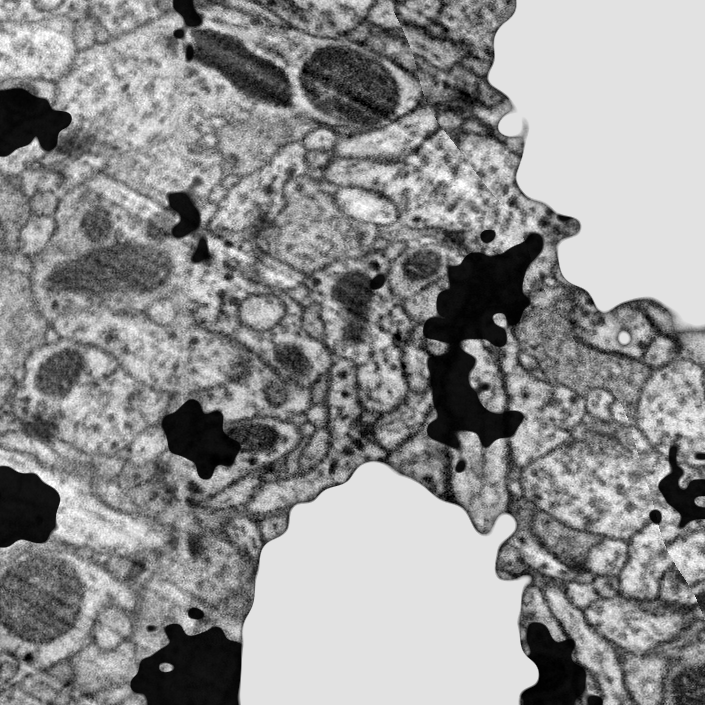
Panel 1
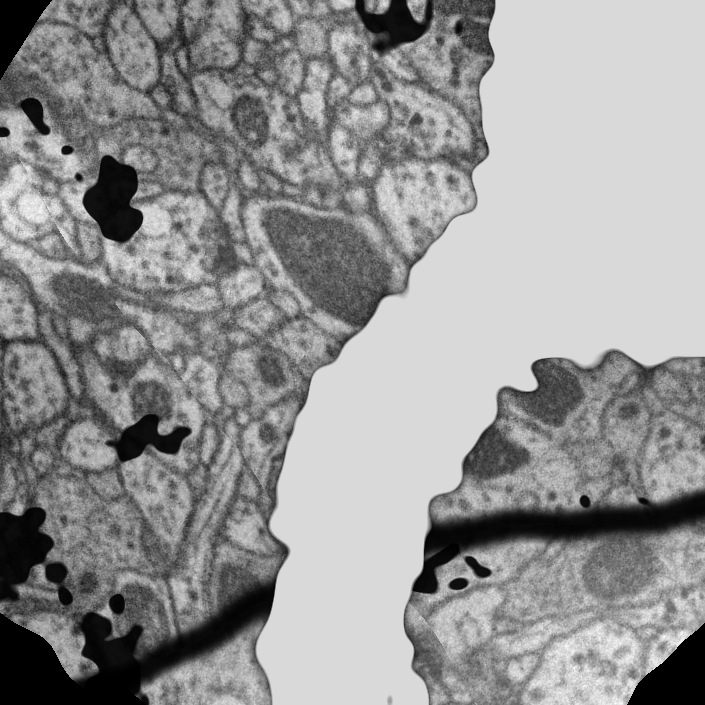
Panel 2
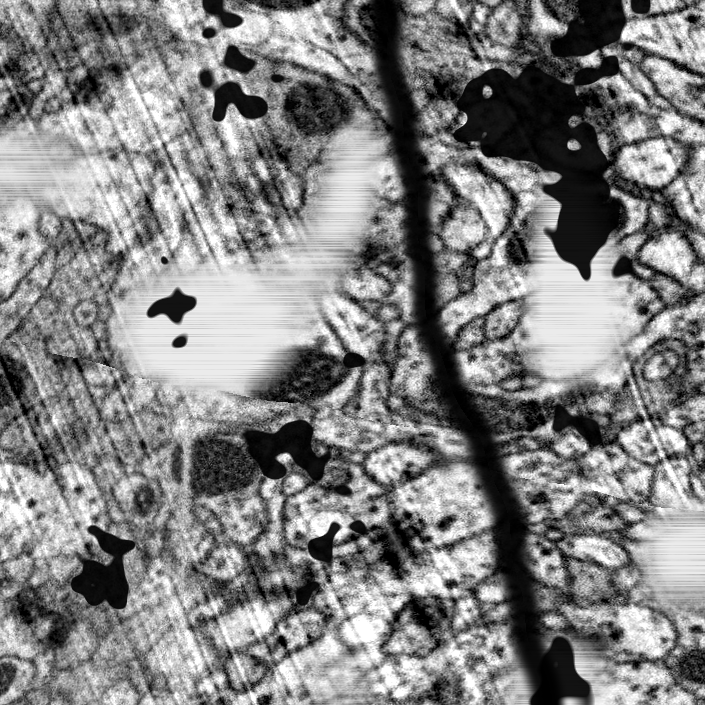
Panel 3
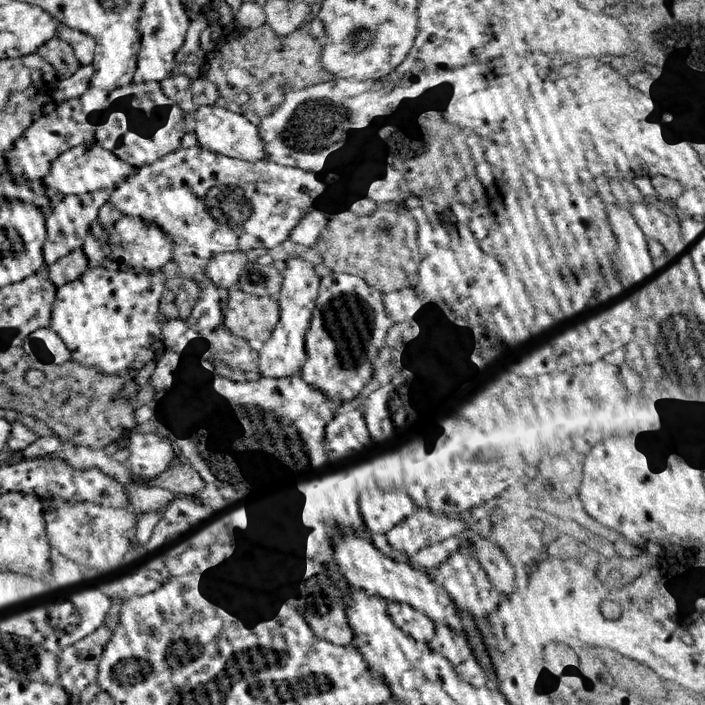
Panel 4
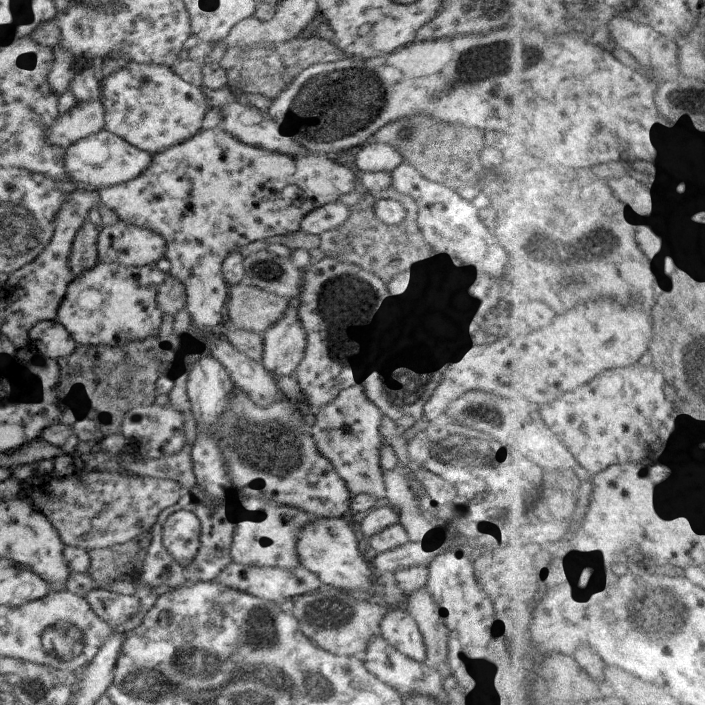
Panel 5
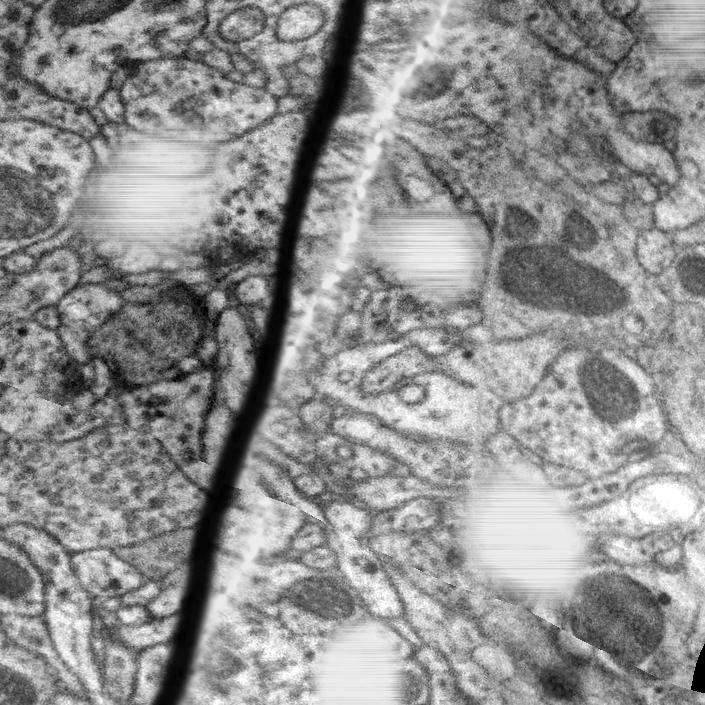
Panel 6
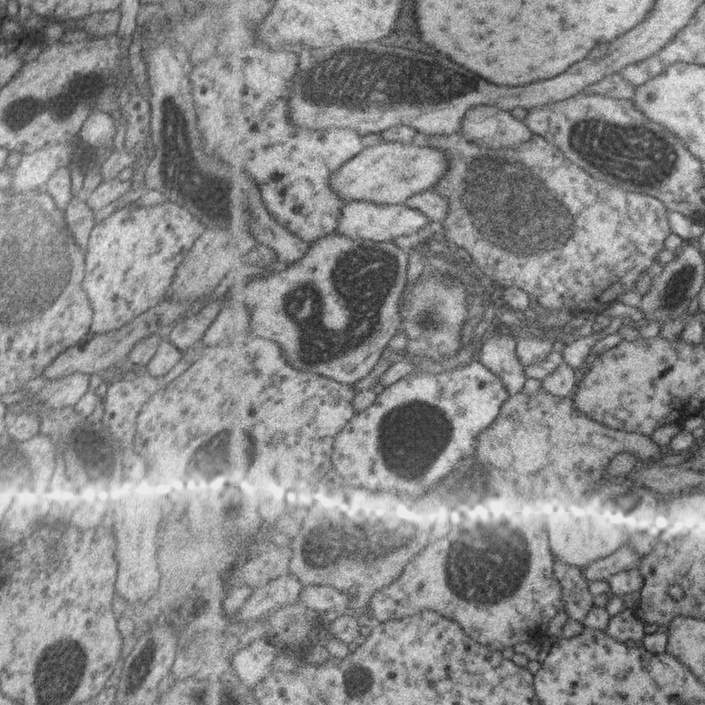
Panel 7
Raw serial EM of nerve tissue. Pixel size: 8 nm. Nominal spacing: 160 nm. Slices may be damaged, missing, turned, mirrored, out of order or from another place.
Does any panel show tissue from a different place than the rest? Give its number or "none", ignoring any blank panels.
7

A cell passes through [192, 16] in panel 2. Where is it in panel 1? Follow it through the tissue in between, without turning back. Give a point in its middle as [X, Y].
[655, 550]

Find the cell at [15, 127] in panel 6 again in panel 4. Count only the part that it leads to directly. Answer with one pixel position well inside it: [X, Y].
[6, 248]

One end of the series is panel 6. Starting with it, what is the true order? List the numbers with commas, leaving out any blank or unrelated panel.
6, 1, 5, 4, 2, 3

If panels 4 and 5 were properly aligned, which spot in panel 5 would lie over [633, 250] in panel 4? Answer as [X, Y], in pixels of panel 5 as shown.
[638, 237]

